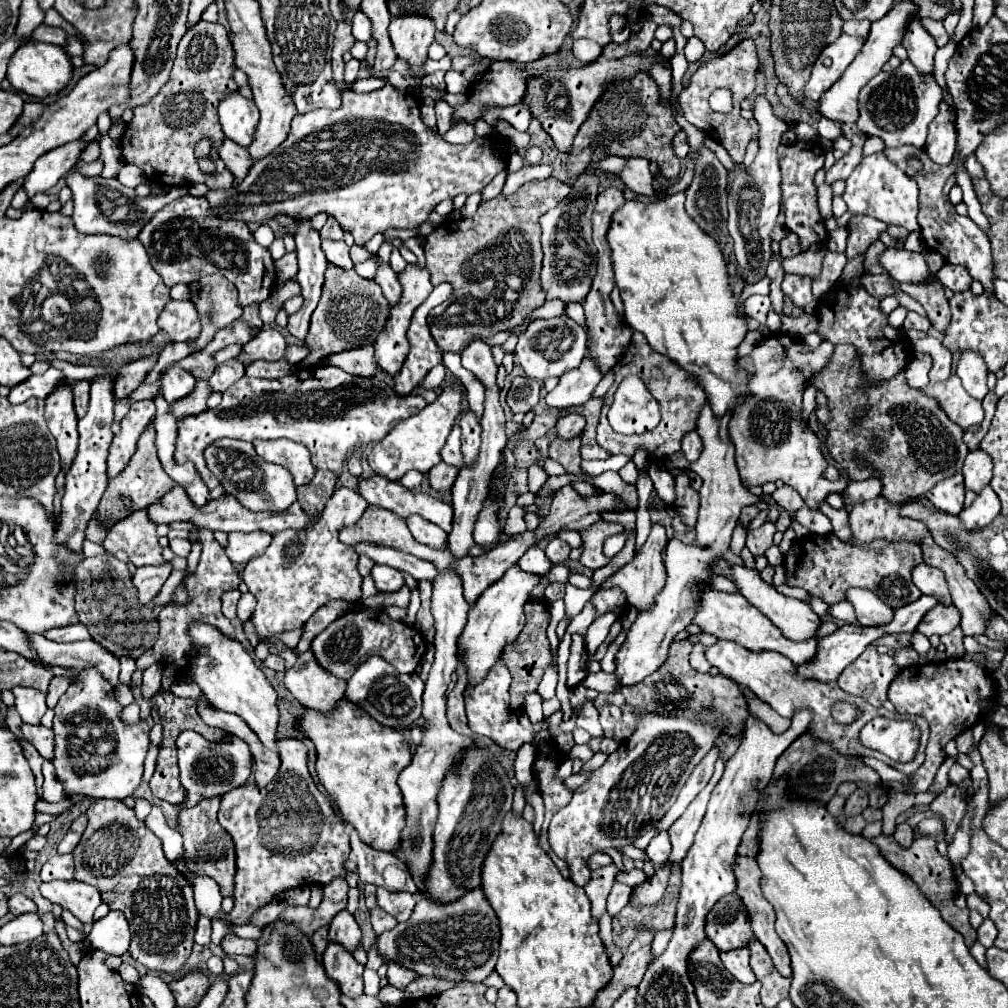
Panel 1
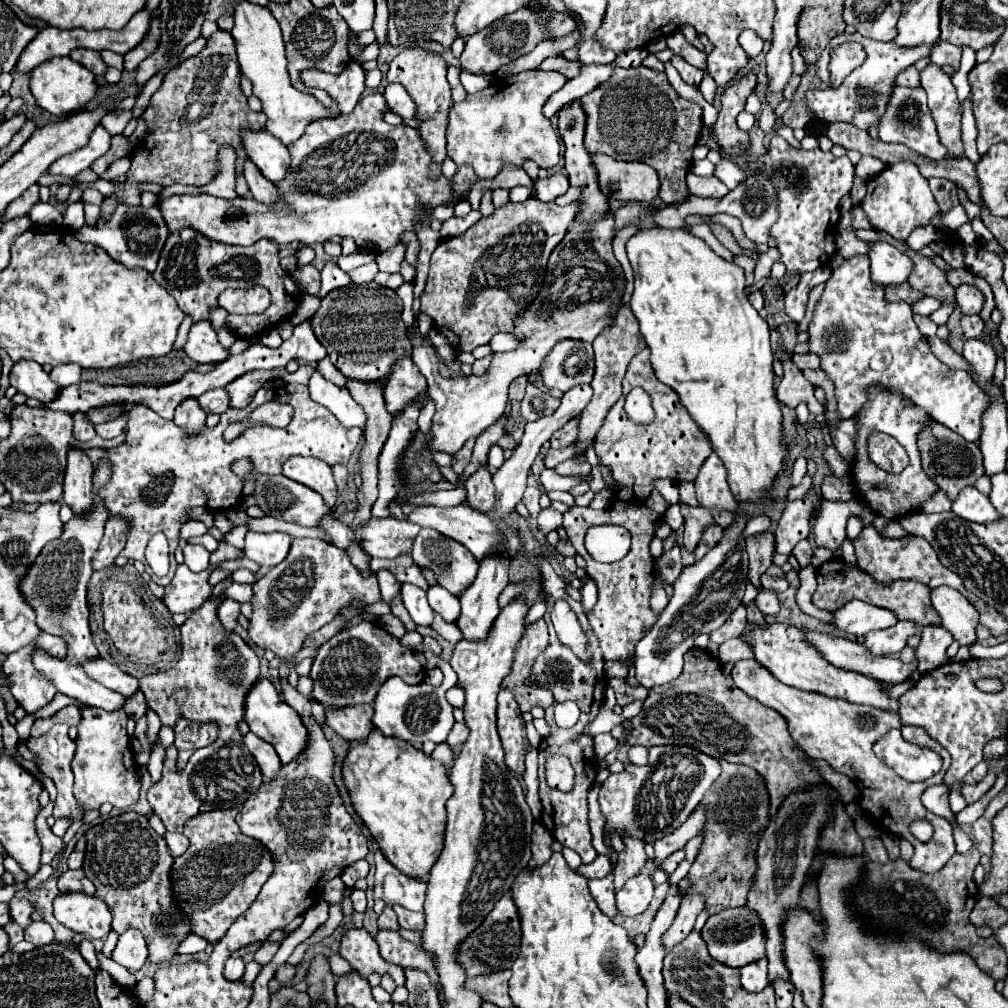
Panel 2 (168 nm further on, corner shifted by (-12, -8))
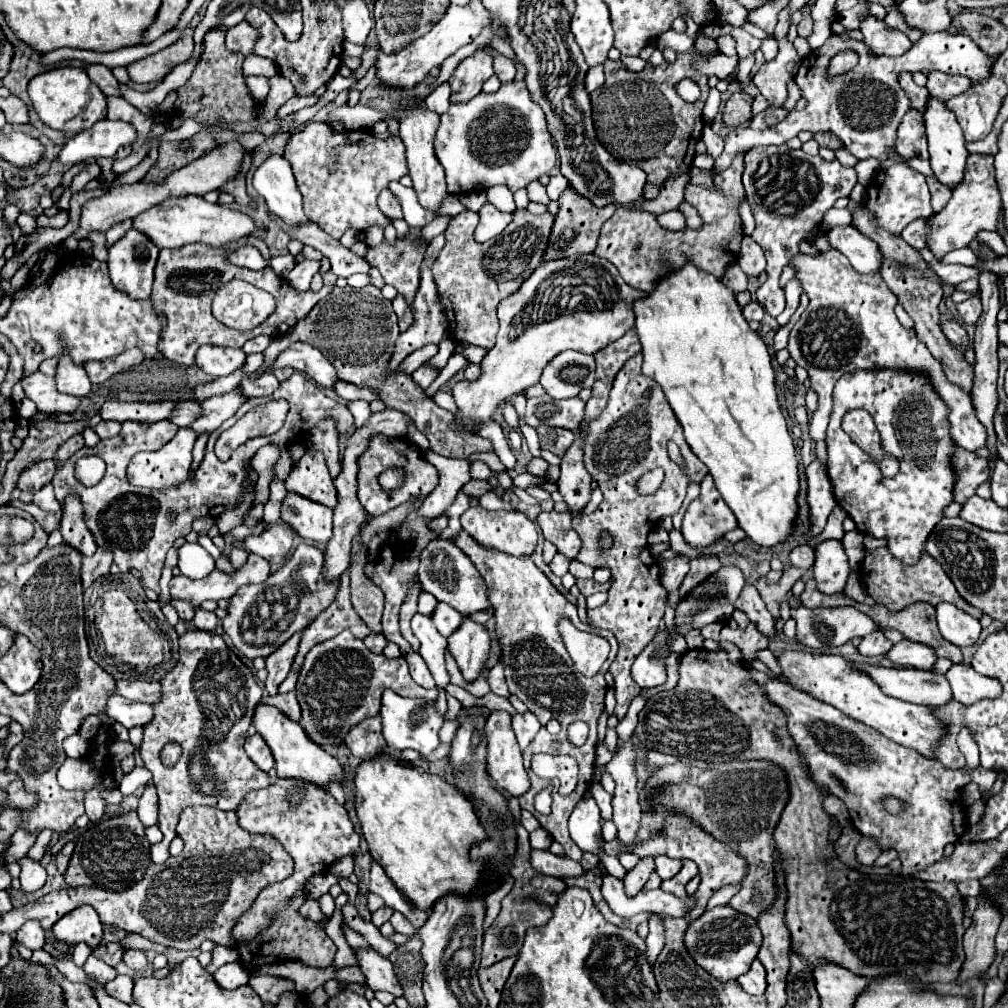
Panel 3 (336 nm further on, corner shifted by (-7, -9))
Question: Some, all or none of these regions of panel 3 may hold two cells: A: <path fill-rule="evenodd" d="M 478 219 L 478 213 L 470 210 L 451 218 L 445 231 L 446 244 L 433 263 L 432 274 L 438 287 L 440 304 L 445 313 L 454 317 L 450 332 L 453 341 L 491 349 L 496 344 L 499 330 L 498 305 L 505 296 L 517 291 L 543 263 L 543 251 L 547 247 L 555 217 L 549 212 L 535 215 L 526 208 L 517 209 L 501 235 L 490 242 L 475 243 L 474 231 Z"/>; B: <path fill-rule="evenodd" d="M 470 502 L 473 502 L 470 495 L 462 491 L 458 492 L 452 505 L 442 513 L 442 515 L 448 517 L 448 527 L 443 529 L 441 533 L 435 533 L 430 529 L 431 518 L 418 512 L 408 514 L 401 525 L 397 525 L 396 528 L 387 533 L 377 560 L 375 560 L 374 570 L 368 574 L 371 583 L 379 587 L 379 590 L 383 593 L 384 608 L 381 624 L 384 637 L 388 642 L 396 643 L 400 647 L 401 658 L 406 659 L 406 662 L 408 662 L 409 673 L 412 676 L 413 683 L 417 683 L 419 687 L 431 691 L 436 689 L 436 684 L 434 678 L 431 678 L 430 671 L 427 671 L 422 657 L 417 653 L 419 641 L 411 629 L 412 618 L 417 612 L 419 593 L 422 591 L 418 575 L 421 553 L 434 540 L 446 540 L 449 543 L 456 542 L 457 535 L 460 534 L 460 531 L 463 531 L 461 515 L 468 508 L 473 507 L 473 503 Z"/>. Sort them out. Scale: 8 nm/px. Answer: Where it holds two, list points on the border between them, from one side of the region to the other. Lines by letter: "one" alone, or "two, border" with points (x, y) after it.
A: one
B: two, border (418, 584), (413, 583), (409, 587), (398, 612), (401, 636), (416, 651)

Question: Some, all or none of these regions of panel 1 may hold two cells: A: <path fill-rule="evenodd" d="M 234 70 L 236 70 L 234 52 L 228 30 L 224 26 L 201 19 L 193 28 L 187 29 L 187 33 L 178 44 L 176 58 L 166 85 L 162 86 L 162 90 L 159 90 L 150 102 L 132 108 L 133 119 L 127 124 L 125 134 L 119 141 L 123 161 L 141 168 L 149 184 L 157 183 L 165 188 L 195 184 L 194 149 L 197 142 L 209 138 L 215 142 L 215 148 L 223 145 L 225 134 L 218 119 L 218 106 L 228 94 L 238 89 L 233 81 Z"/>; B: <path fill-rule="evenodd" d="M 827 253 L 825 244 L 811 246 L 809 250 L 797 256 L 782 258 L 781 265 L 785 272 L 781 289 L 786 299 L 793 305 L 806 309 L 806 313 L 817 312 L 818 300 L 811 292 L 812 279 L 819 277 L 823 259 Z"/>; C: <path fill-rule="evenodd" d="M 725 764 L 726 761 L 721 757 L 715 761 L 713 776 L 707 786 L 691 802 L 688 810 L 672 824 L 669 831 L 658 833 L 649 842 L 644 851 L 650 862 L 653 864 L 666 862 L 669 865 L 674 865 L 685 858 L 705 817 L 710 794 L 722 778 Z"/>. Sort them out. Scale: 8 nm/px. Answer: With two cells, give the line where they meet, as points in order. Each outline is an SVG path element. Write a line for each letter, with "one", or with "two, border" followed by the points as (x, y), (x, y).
A: one
B: two, border (785, 275), (794, 272), (799, 275), (808, 275), (811, 279)
C: two, border (668, 831), (667, 834), (671, 846), (667, 856), (668, 862)

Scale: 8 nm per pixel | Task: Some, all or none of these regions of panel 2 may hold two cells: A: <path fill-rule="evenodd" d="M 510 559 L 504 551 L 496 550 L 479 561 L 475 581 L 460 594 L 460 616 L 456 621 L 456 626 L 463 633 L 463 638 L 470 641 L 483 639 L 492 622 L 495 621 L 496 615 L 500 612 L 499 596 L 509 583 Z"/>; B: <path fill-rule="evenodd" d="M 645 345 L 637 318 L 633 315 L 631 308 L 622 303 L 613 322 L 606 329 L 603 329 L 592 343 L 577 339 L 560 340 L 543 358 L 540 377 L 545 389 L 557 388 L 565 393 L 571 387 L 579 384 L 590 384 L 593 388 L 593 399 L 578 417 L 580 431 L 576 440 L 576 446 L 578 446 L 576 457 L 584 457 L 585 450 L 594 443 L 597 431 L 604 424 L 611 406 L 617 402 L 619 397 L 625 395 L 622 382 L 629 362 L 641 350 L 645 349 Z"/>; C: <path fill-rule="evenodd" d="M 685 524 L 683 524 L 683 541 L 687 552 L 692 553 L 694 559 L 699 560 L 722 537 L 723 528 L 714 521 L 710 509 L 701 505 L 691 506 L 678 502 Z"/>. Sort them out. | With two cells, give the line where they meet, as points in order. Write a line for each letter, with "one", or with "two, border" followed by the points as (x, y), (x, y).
A: one
B: two, border (592, 343), (593, 374), (590, 383)
C: two, border (713, 520), (700, 535), (692, 553)

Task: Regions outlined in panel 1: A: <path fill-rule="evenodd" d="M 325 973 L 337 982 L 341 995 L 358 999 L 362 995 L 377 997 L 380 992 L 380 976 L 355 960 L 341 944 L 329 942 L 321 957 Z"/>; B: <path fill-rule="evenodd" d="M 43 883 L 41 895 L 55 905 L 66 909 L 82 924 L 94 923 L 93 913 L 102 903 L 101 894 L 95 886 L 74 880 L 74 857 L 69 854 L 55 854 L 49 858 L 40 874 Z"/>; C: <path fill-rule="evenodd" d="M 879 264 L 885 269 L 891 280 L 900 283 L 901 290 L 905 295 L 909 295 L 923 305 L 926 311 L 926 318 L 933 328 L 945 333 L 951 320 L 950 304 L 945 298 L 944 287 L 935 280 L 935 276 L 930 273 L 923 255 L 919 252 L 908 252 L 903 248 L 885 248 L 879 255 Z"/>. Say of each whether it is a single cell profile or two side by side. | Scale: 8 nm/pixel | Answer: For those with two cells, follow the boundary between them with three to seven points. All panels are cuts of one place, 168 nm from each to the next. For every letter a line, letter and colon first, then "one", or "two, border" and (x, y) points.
A: two, border (365, 967), (361, 975), (364, 994)
B: two, border (73, 879), (58, 878), (43, 883)
C: two, border (934, 280), (903, 281), (900, 283)

